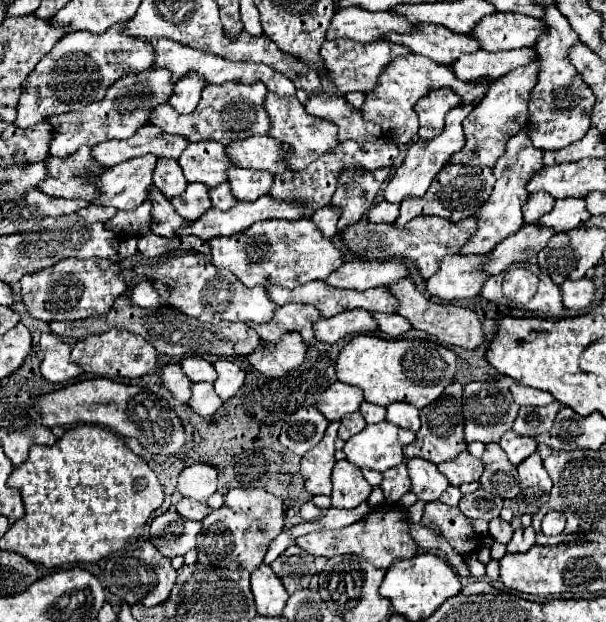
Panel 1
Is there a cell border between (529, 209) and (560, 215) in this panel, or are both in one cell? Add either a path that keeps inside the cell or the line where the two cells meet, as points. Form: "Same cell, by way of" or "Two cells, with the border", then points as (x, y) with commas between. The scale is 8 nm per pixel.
Two cells, with the border (537, 224), (538, 221), (544, 215), (546, 215), (546, 213), (549, 213), (554, 208), (555, 200)

